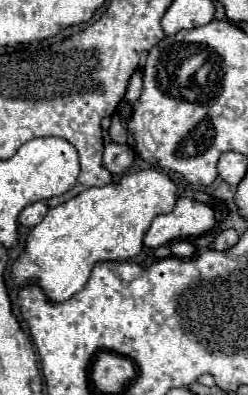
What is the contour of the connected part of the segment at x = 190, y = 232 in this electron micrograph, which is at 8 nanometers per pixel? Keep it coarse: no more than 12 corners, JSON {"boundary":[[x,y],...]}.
{"boundary":[[179,197],[153,219],[145,245],[199,237],[215,227],[209,205]]}

